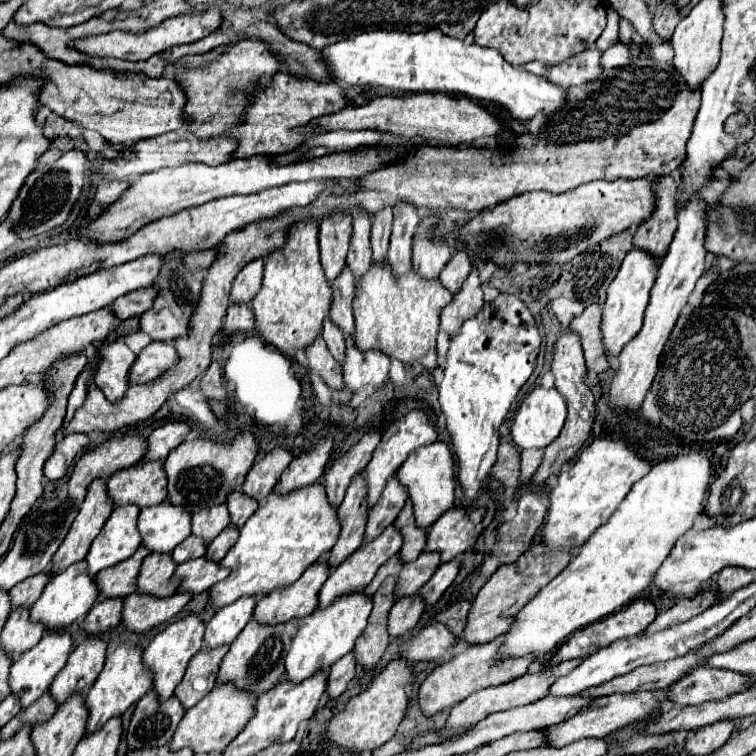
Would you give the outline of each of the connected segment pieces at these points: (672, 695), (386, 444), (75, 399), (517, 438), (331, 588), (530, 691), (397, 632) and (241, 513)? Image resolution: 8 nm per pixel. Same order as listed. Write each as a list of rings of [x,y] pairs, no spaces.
[[[699,666],[669,686],[667,700],[675,706],[689,706],[731,696],[747,686],[751,686],[751,678],[745,674]]]
[[[411,410],[407,412],[405,416],[401,416],[399,420],[395,420],[383,434],[379,446],[375,448],[373,452],[373,458],[371,462],[367,464],[365,468],[365,476],[367,476],[367,482],[369,482],[369,506],[373,506],[377,500],[379,500],[379,494],[387,482],[387,478],[407,460],[409,452],[419,448],[419,446],[425,446],[425,444],[431,444],[437,440],[437,428],[435,428],[435,422],[429,418],[427,412],[423,410]]]
[[[91,358],[91,362],[89,362],[89,368],[83,372],[83,376],[79,376],[77,378],[77,384],[75,384],[75,388],[73,388],[73,392],[71,392],[71,396],[69,396],[69,404],[67,404],[67,416],[65,416],[65,424],[73,418],[73,412],[85,402],[85,398],[87,398],[87,384],[89,384],[89,380],[91,380],[91,368],[93,368],[93,360],[95,358]]]
[[[537,386],[519,406],[513,426],[511,438],[513,442],[525,448],[547,448],[561,432],[567,416],[567,404],[555,388],[547,390]]]
[[[391,524],[383,530],[381,536],[377,536],[373,542],[365,542],[363,546],[359,546],[359,550],[355,550],[355,554],[351,554],[343,564],[339,564],[331,574],[329,578],[325,580],[323,588],[321,588],[321,594],[319,594],[319,608],[323,606],[329,606],[335,598],[339,598],[341,594],[347,594],[347,592],[355,592],[355,590],[363,590],[371,580],[373,576],[377,574],[379,566],[391,558],[393,554],[397,554],[401,550],[401,544],[403,544],[403,536],[401,532]]]
[[[575,658],[575,660],[567,660],[567,662],[561,662],[561,664],[555,664],[555,666],[537,666],[537,668],[529,668],[529,672],[521,678],[517,678],[515,682],[507,682],[503,686],[491,686],[491,688],[483,688],[483,690],[477,690],[473,694],[469,694],[463,702],[455,704],[453,710],[451,710],[451,716],[443,728],[443,734],[451,734],[451,730],[463,730],[463,726],[473,726],[477,724],[479,720],[487,718],[487,714],[493,714],[493,712],[501,712],[501,710],[511,710],[511,708],[517,708],[517,706],[525,706],[525,704],[531,704],[531,702],[537,702],[541,700],[543,696],[549,694],[549,686],[569,674],[573,668],[577,668],[585,658]]]
[[[421,592],[399,598],[389,614],[389,636],[397,638],[409,632],[419,622],[423,610],[425,610],[425,600],[421,598]]]
[[[235,490],[229,498],[227,498],[227,506],[229,506],[229,514],[231,514],[231,524],[233,526],[243,526],[247,522],[247,518],[257,510],[257,500],[247,496],[241,490]]]

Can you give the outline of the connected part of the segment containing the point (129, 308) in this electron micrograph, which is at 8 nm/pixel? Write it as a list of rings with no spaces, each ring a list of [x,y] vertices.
[[[139,288],[139,290],[127,292],[123,298],[117,298],[111,304],[111,312],[119,320],[129,320],[129,318],[141,316],[145,310],[149,310],[153,298],[155,298],[155,290],[153,288]]]

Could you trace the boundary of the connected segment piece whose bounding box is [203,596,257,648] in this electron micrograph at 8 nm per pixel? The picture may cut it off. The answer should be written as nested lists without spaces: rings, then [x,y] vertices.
[[[245,596],[235,600],[229,606],[223,606],[207,624],[203,646],[215,648],[223,644],[231,644],[237,634],[245,628],[245,624],[253,616],[253,608],[257,604],[257,596]]]

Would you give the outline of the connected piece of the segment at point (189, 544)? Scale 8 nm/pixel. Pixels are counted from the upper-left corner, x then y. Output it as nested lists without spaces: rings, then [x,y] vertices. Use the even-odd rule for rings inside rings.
[[[189,536],[189,538],[185,538],[185,540],[173,550],[173,560],[175,560],[175,564],[183,564],[183,562],[187,562],[187,560],[191,560],[191,558],[199,558],[199,556],[205,554],[207,546],[209,546],[209,544],[207,544],[203,538]]]

